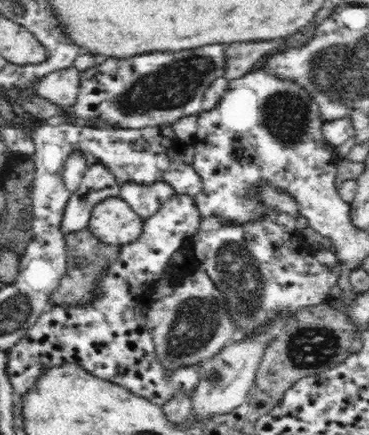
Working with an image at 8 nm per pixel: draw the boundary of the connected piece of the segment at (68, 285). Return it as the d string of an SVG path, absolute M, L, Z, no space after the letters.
M89 227L72 232L65 236L68 250L67 275L63 277L57 291L53 293L53 305L75 306L89 302L94 297L97 281L101 277L101 269L117 261L119 247L103 243L95 236Z

